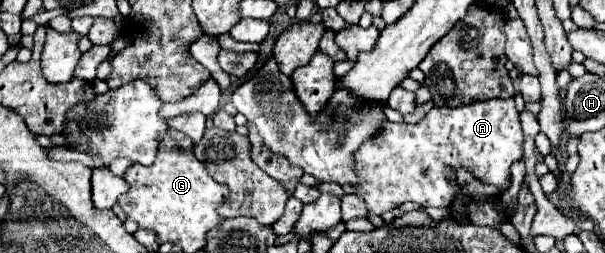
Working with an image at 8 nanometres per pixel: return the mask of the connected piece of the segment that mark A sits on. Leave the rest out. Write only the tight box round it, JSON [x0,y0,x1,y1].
[354,98,522,216]

